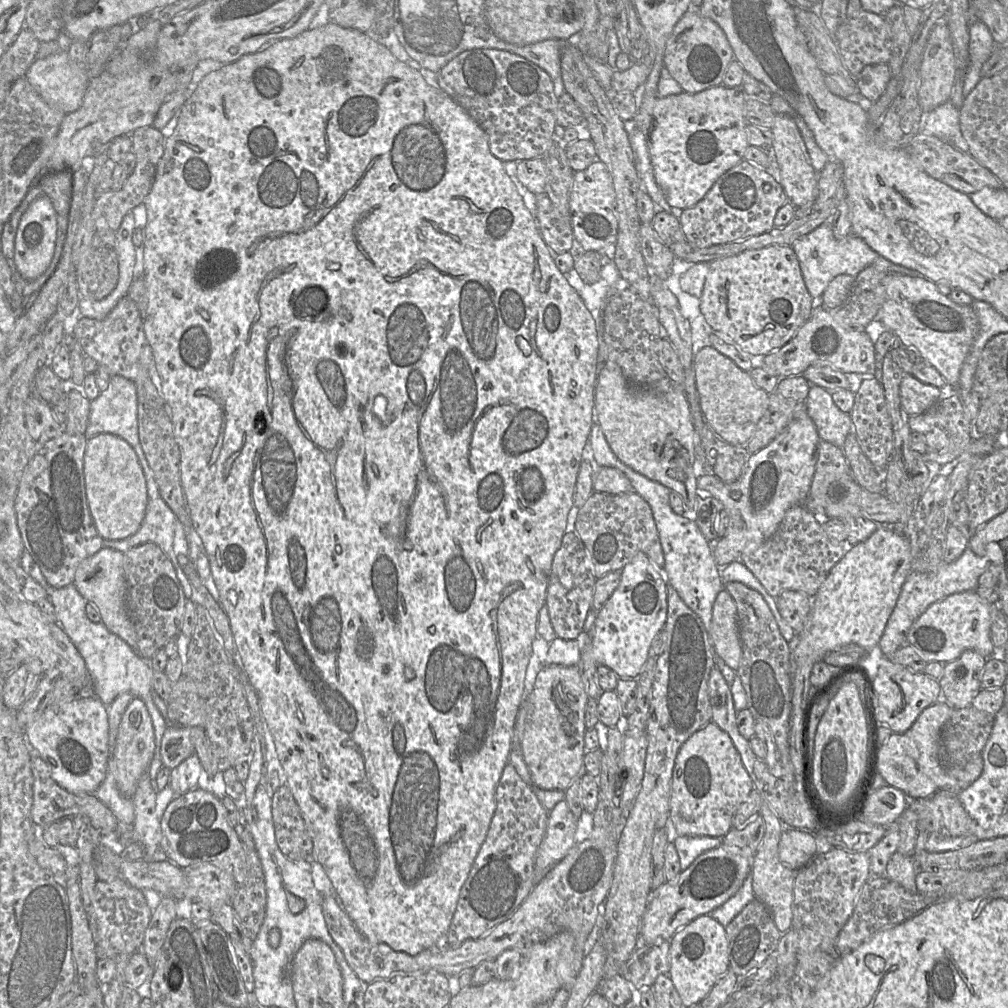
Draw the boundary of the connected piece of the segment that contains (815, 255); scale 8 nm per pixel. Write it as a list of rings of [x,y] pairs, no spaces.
[[[829,222],[821,224],[807,235],[796,240],[791,247],[797,256],[805,286],[814,301],[821,299],[827,285],[837,275],[846,274],[856,277],[860,271],[870,265],[886,274],[901,274],[928,279],[916,270],[893,264],[881,257],[858,236],[849,234],[843,239],[837,239]]]

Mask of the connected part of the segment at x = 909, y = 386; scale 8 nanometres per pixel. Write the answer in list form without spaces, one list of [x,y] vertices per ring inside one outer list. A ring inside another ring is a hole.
[[[906,374],[900,384],[901,404],[909,416],[924,413],[943,396],[943,390]]]

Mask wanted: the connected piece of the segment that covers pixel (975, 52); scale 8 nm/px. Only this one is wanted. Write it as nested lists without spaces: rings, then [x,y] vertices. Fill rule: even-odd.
[[[981,20],[969,26],[969,63],[962,89],[964,98],[980,81],[981,68],[994,51],[995,45],[988,27]]]

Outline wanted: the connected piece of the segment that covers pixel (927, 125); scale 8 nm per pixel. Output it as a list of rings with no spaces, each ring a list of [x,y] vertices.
[[[949,101],[928,113],[922,111],[920,133],[935,136],[958,150],[968,153],[968,144],[960,130],[959,115],[960,110]]]

